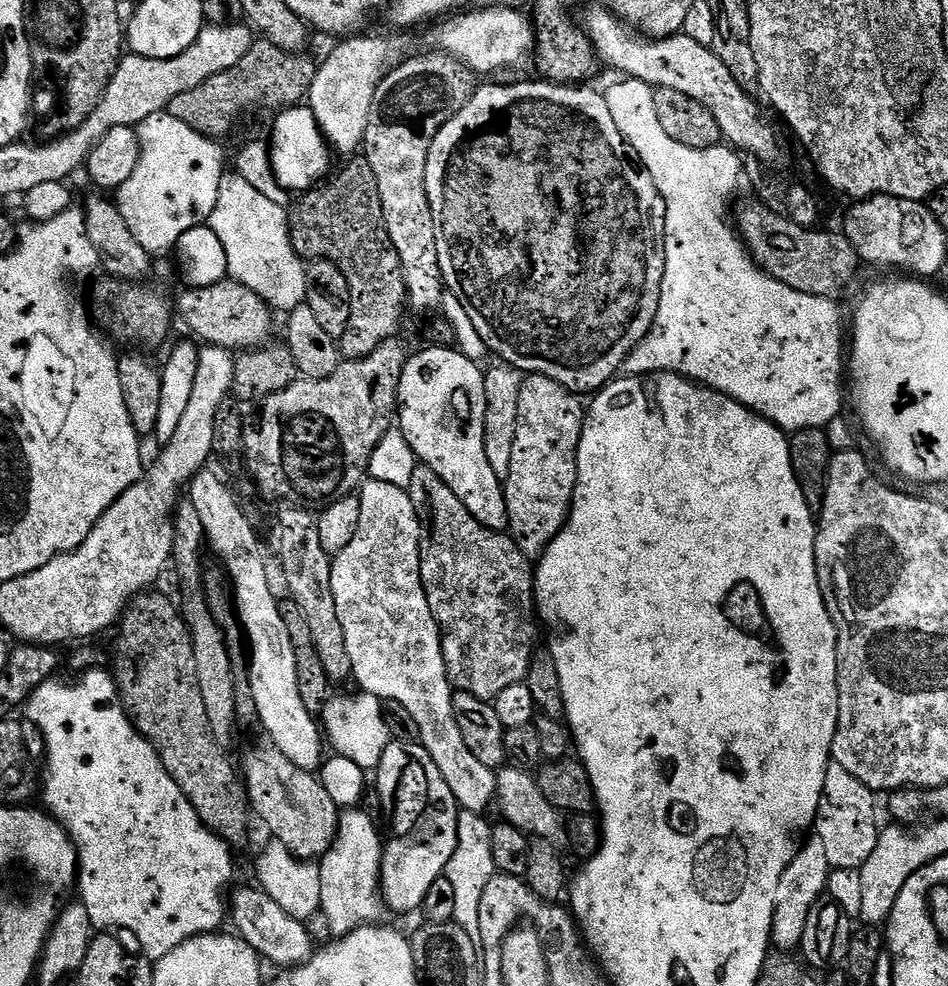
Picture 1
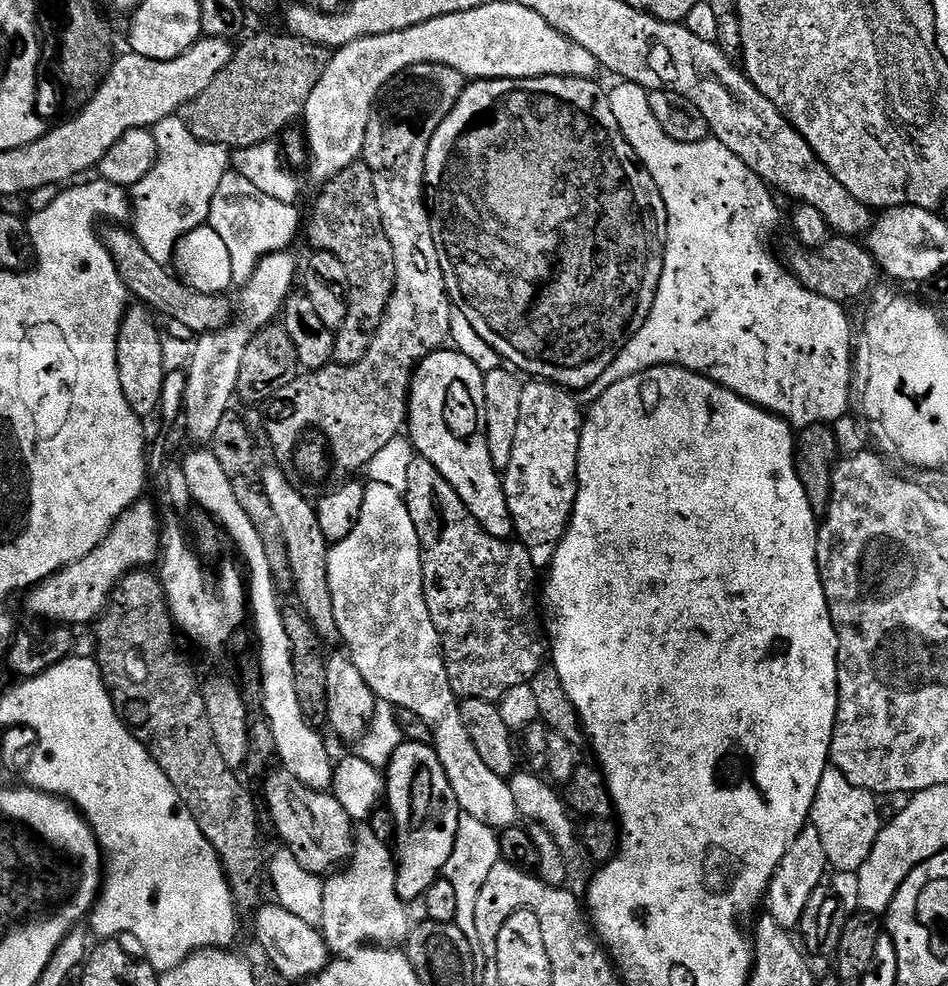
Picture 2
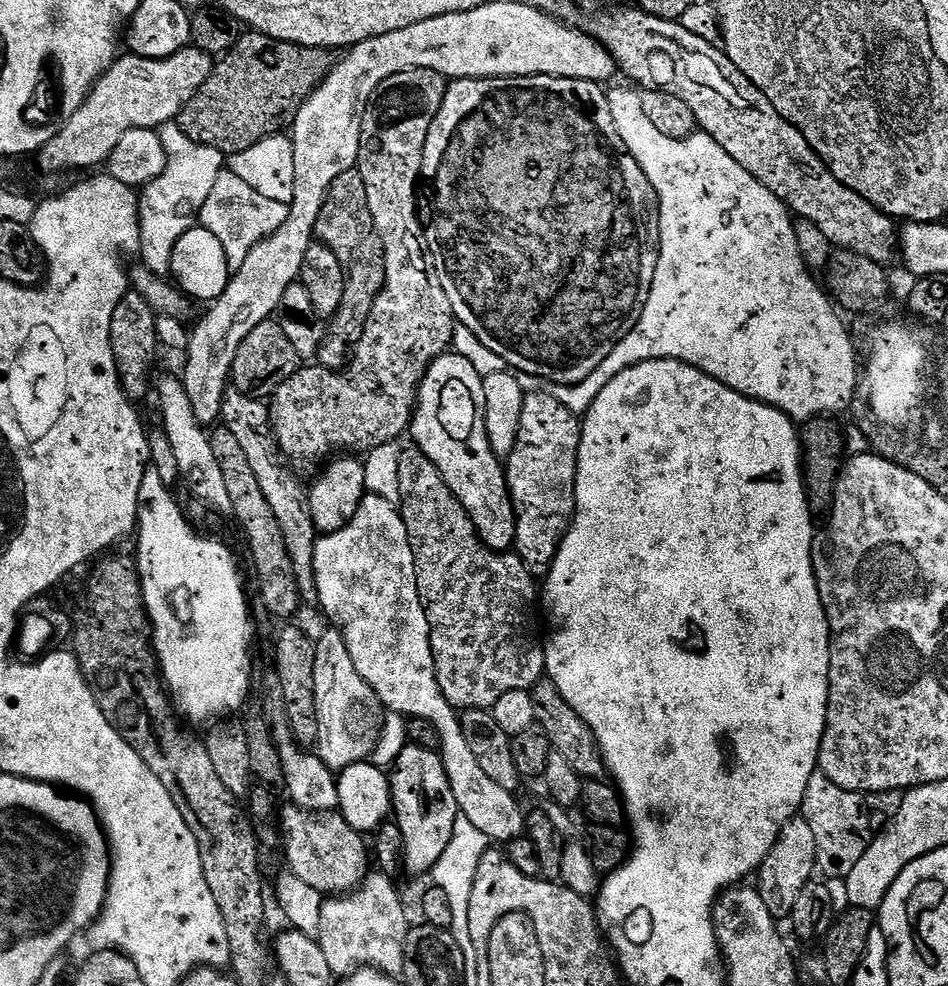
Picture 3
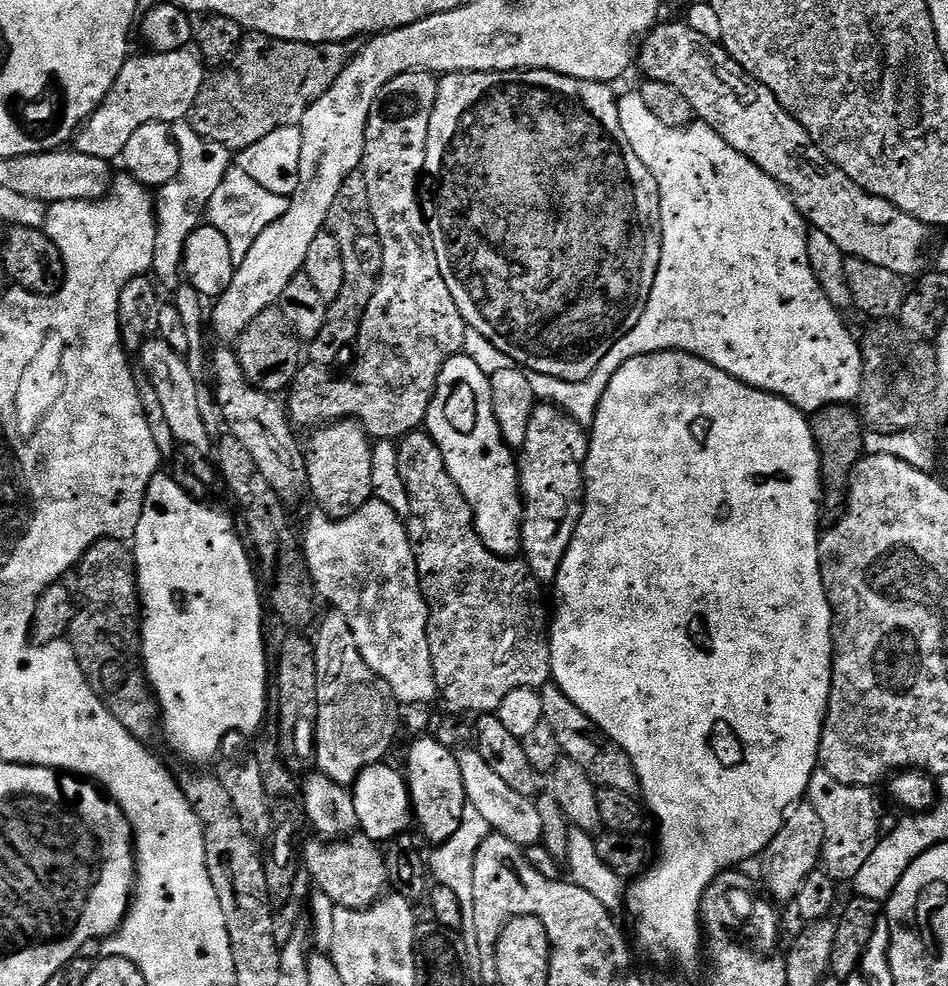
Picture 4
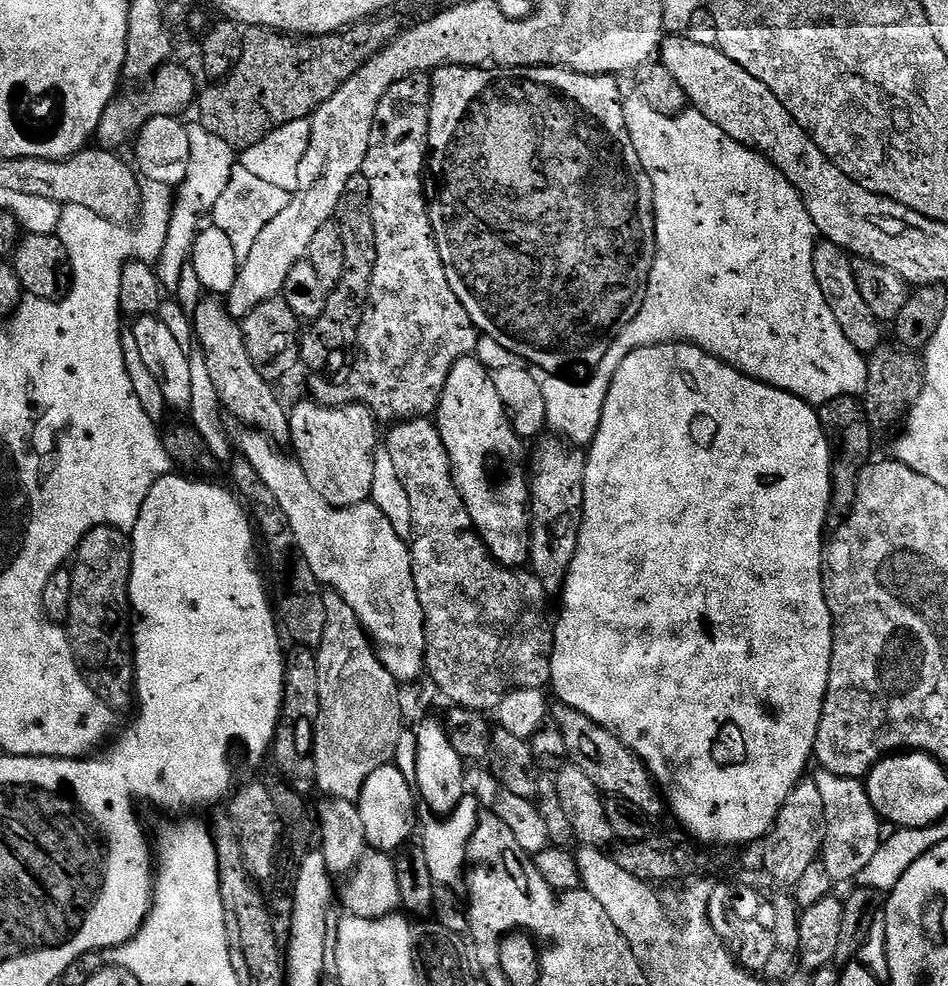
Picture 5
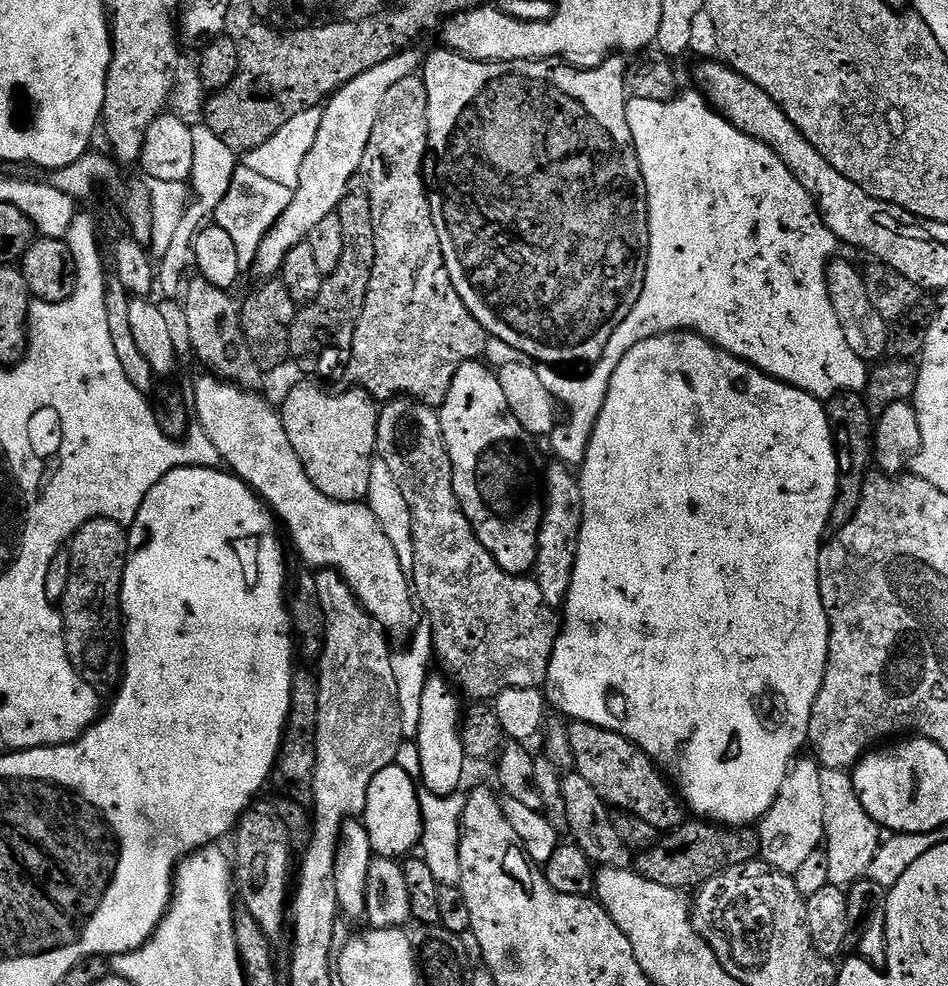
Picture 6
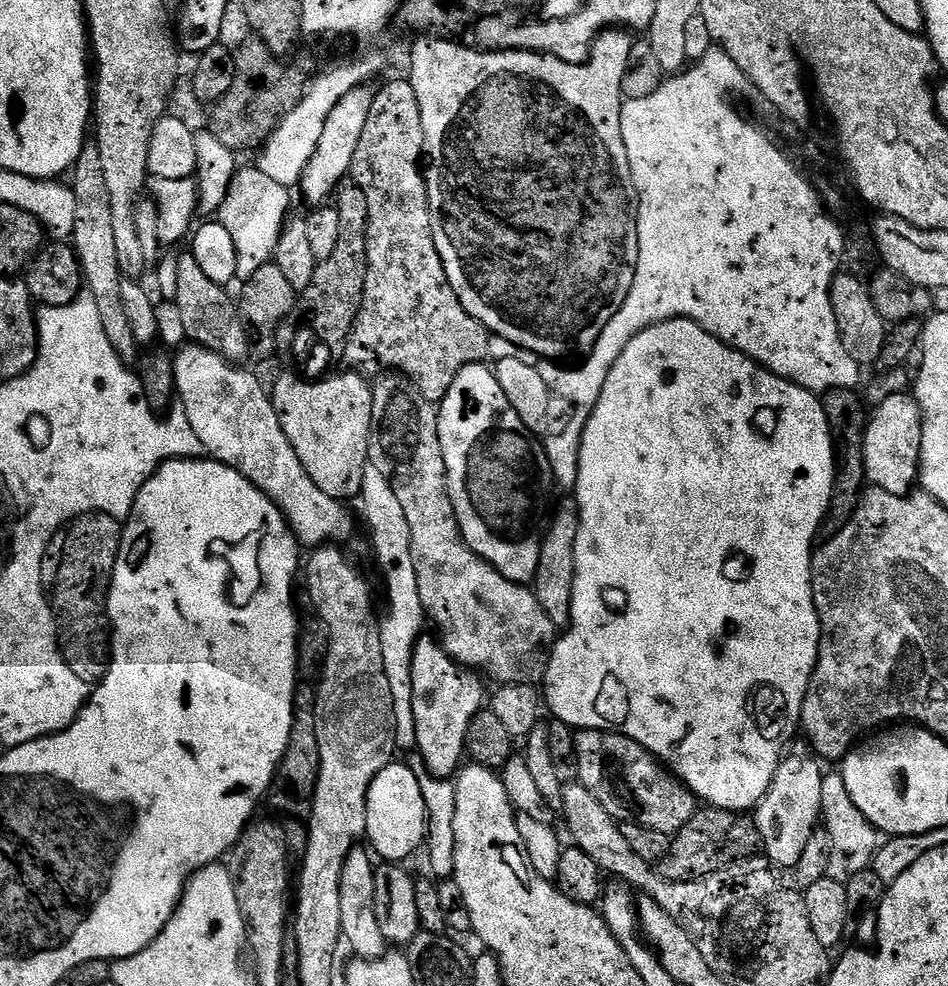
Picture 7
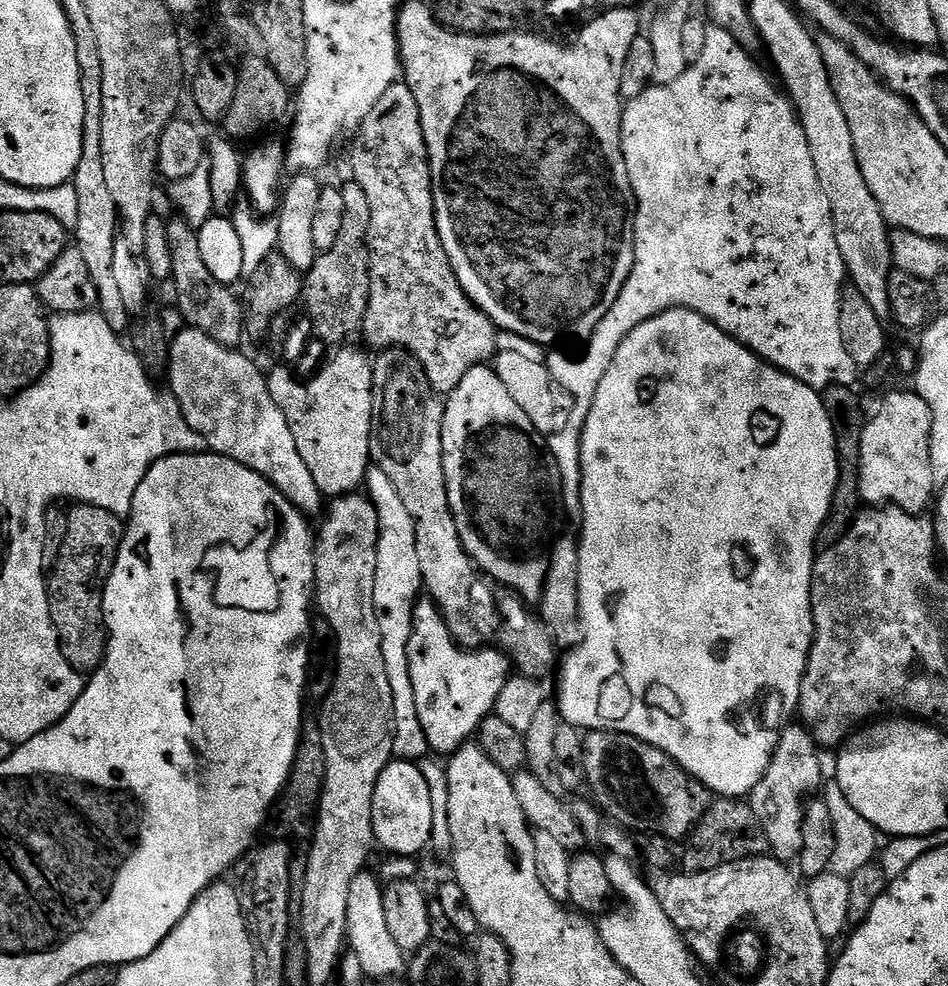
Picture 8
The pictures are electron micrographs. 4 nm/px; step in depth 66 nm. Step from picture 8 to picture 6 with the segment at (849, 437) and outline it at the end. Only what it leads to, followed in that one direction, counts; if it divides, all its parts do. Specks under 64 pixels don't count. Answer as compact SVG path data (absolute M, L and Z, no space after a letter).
M858 392L834 394L828 397L826 407L838 458L838 486L830 524L833 529L839 530L846 527L854 518L862 498L864 482L870 475L868 464L870 468L874 460L874 416L867 408L863 395Z

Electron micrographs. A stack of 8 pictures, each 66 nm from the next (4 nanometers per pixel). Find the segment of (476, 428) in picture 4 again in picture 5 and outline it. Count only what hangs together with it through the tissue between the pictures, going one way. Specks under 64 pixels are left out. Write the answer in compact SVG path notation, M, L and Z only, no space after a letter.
M459 360L450 370L434 423L440 429L472 527L499 564L515 569L527 565L532 555L530 452L524 449L520 435L510 430L508 411L494 390L489 369L479 360Z

